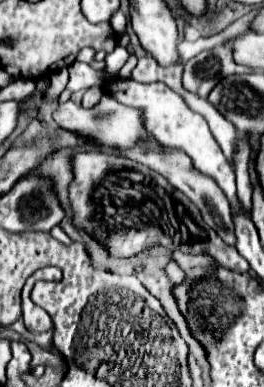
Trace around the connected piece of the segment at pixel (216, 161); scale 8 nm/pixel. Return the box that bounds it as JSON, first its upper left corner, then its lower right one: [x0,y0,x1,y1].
[104,78,238,206]

